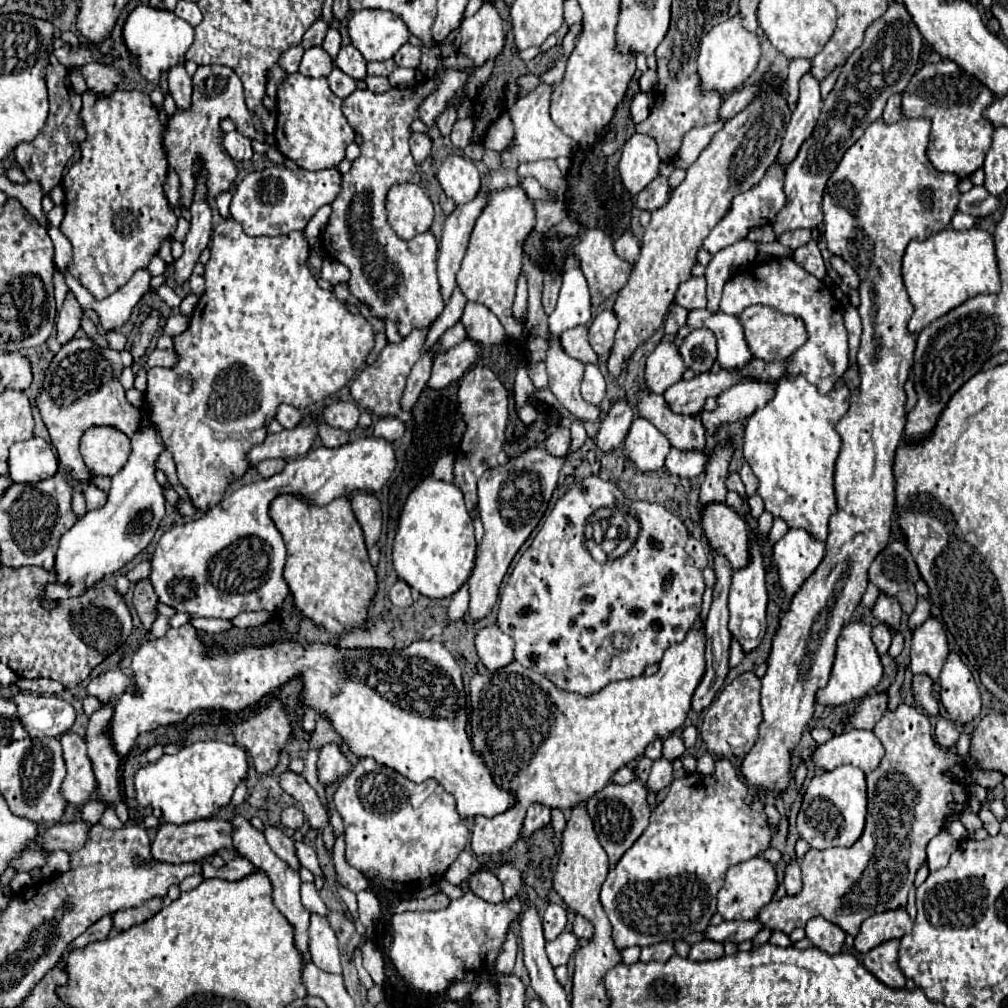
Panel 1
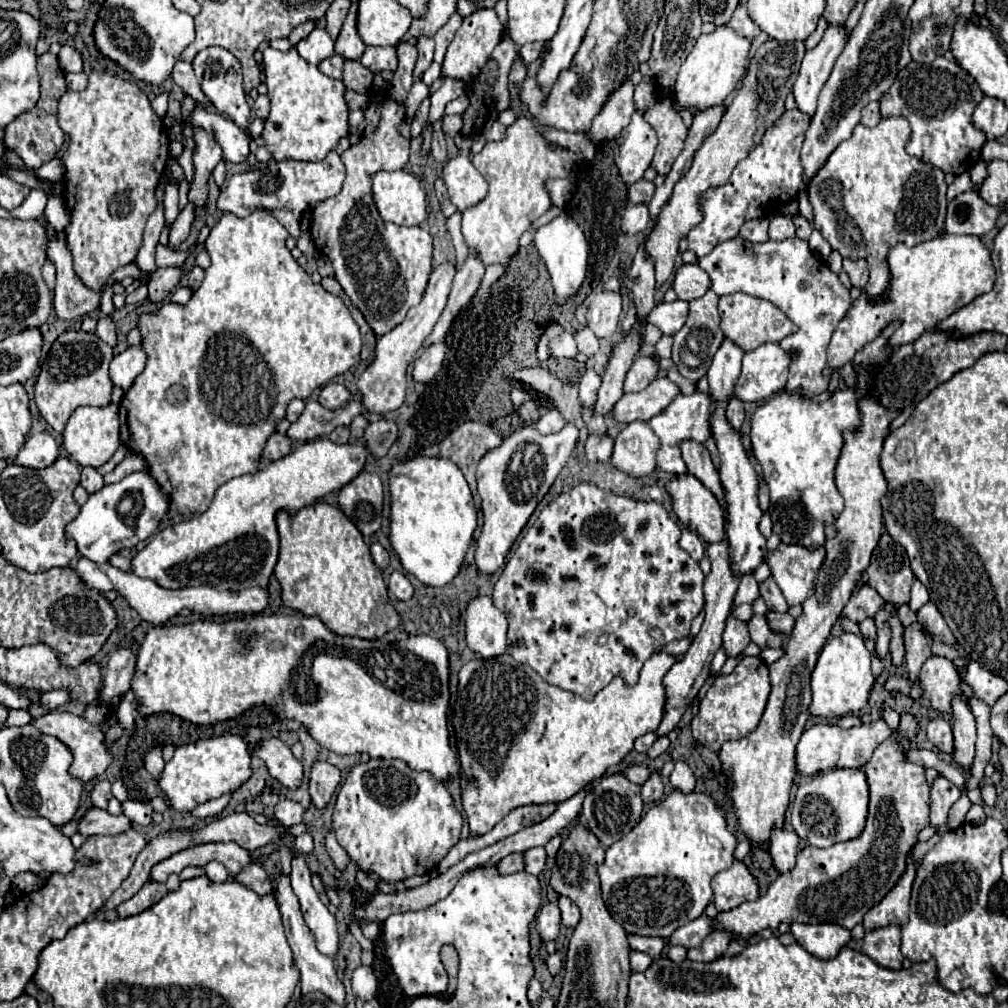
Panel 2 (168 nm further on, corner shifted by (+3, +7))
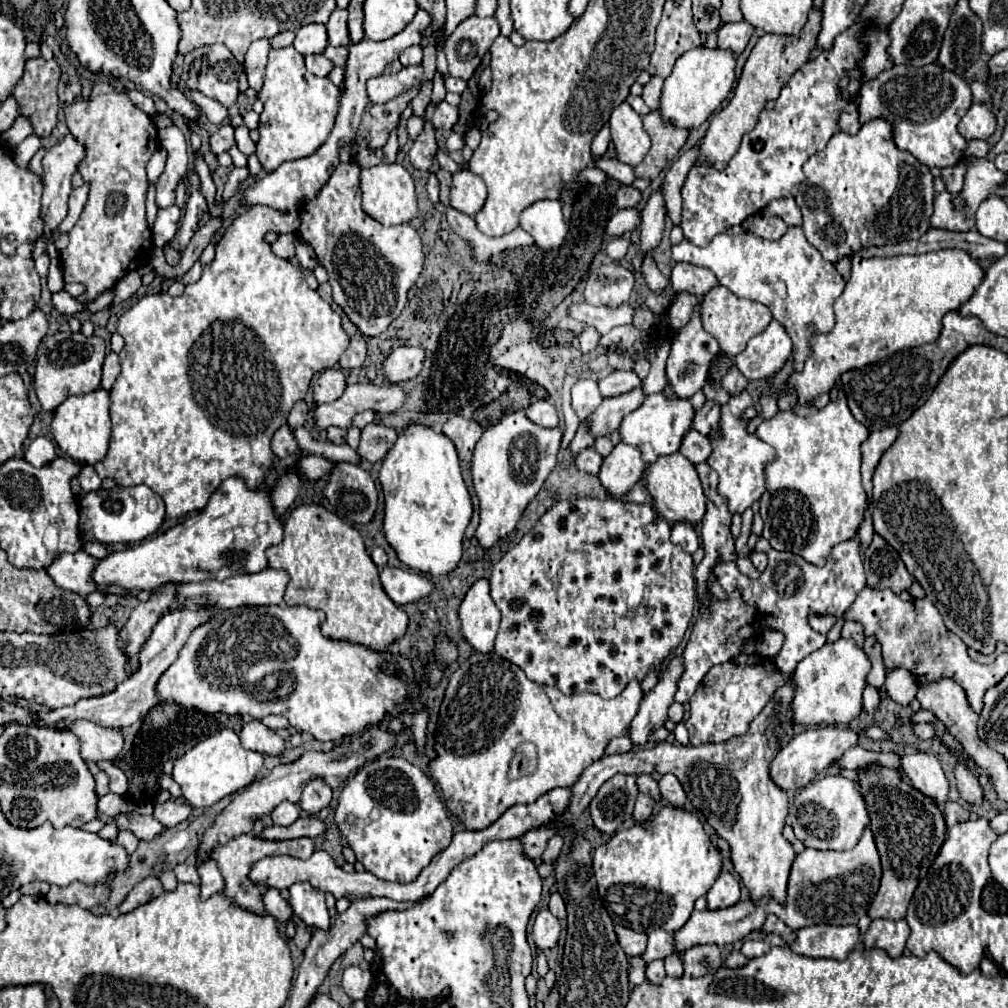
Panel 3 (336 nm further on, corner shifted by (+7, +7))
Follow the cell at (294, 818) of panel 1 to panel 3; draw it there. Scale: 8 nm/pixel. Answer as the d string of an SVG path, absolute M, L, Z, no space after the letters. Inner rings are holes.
M281 802L281 804L271 812L271 820L273 820L275 826L289 826L289 824L293 824L299 816L301 816L299 804L291 804L291 802Z

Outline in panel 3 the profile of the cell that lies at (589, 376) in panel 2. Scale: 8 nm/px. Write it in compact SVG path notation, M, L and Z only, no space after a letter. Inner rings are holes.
M579 378L571 390L571 396L573 396L571 404L573 404L573 410L577 412L579 420L585 420L589 414L593 414L603 400L599 396L597 382L593 378Z

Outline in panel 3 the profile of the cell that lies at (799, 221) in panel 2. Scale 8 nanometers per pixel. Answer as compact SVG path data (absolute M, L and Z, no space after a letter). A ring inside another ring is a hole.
M793 198L773 200L761 214L767 217L779 216L779 218L783 218L783 222L789 224L789 226L801 226L801 210L799 210L799 206L795 204Z

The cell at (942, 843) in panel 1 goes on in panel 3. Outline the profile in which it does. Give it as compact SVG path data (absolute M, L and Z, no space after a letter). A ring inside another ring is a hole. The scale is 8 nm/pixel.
M913 752L901 756L901 770L909 776L911 784L925 796L931 796L939 806L947 802L949 782L941 770L941 764L931 752Z

